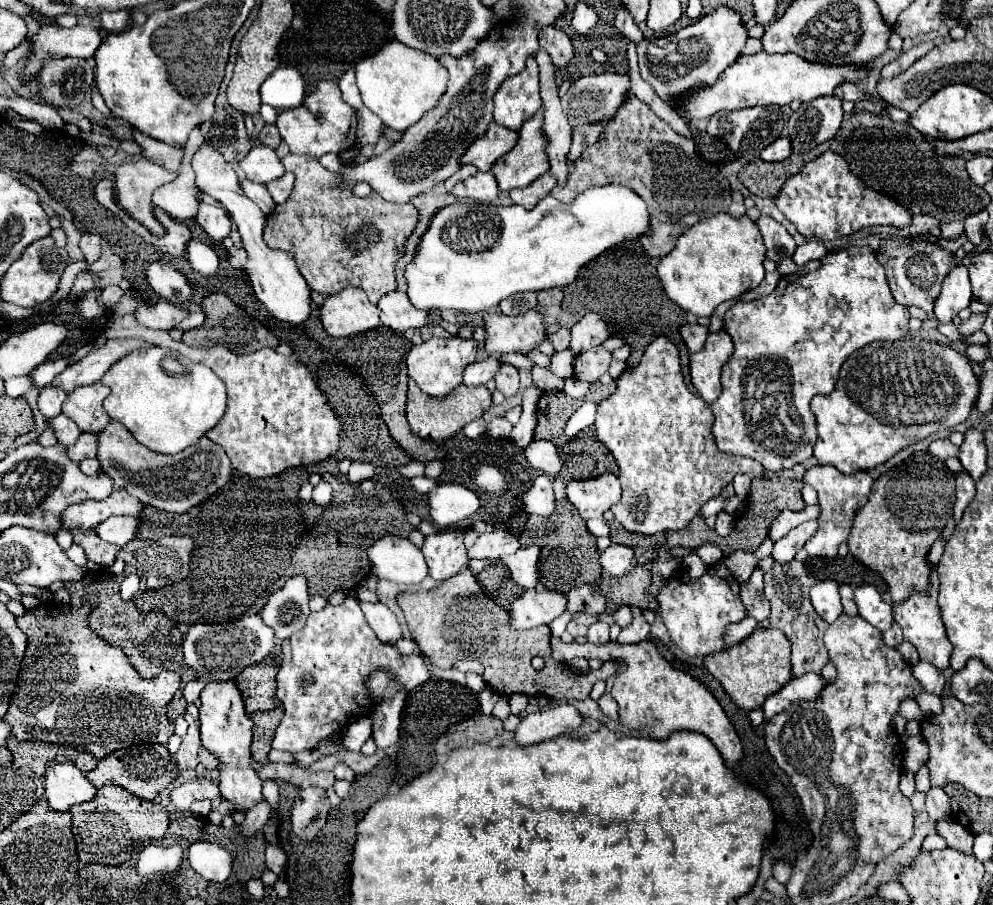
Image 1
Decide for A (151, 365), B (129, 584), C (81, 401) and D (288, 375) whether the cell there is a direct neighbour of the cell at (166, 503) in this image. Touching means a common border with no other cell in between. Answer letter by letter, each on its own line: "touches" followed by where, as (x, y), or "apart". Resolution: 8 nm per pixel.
A: touches (148, 447)
B: apart
C: touches (104, 428)
D: touches (222, 449)

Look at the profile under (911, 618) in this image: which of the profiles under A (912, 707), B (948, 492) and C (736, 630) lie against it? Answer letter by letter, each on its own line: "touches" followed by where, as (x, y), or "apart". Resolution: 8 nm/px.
A: apart
B: touches (916, 588)
C: apart

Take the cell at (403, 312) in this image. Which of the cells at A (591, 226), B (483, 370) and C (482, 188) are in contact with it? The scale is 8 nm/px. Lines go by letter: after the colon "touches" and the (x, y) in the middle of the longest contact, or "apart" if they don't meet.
A: touches (414, 304)
B: apart
C: apart

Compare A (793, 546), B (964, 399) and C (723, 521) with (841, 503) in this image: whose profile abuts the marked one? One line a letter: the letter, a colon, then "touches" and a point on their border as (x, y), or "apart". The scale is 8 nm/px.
A: touches (813, 535)
B: touches (838, 469)
C: apart

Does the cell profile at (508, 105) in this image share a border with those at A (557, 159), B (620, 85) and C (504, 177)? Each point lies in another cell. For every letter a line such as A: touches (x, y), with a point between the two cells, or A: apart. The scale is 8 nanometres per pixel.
A: touches (539, 80)
B: apart
C: touches (530, 117)

